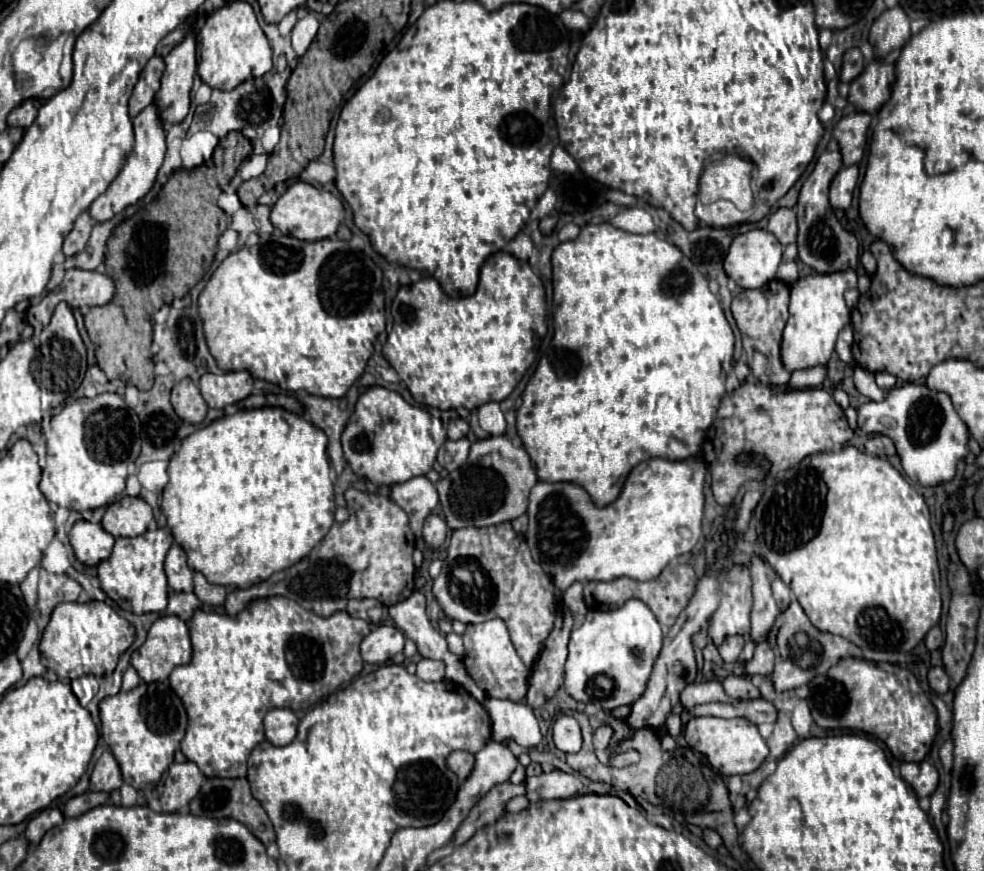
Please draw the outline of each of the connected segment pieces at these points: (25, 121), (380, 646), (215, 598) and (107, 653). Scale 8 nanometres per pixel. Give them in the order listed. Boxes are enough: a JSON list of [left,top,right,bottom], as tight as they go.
[[8,99,38,127],[360,625,404,665],[194,573,226,607],[40,601,134,679]]

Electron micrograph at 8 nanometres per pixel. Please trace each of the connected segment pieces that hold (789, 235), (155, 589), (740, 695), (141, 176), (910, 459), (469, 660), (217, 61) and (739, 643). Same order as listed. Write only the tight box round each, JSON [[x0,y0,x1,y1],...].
[[768,209,796,245],[98,527,172,615],[722,675,758,699],[90,103,166,221],[858,383,968,485],[462,619,530,701],[198,1,272,91],[718,635,744,663]]

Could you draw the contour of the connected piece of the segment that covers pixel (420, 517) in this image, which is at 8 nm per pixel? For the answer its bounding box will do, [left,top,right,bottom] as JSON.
[390,477,438,539]

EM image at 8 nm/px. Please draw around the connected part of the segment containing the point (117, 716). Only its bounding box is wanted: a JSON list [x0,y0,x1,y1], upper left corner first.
[100,683,186,789]

